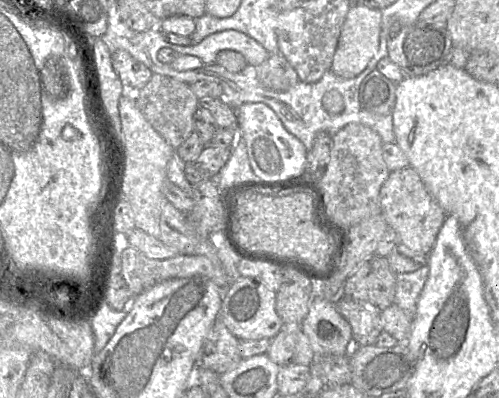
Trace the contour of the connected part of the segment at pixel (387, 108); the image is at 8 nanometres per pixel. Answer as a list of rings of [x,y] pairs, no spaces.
[[[373,70],[359,87],[359,102],[363,109],[377,115],[392,115],[396,103],[396,84],[378,70]]]

